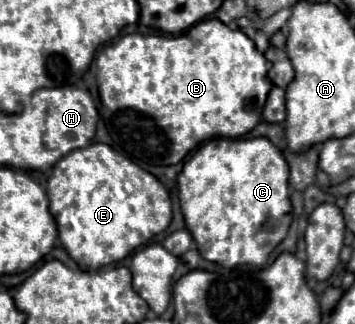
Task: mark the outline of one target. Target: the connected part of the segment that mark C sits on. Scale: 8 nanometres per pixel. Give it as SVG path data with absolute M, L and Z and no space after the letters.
M265 137L255 139L211 139L203 143L187 161L177 177L181 211L185 207L185 223L193 235L199 253L223 267L237 265L263 265L269 253L285 239L291 225L289 201L289 167L281 151Z

